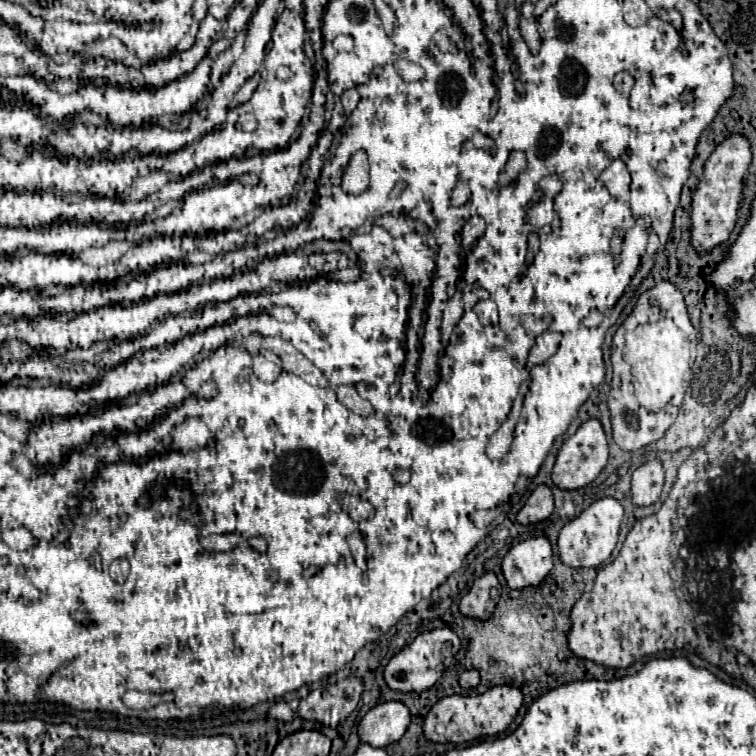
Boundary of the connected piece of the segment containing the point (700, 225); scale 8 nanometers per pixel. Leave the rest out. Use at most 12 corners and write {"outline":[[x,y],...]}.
{"outline":[[716,146],[692,198],[700,254],[728,240],[752,152]]}

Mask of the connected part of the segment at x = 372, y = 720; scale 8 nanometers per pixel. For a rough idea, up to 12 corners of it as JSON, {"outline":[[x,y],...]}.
{"outline":[[402,702],[372,708],[358,738],[374,748],[398,742],[410,724]]}

